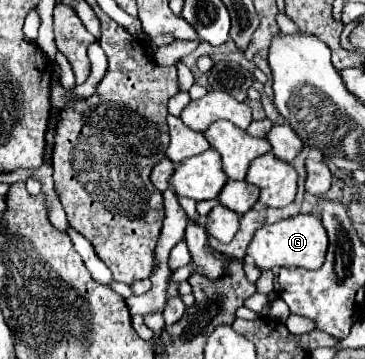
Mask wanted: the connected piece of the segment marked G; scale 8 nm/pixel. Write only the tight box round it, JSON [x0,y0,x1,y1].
[246,215,328,269]

